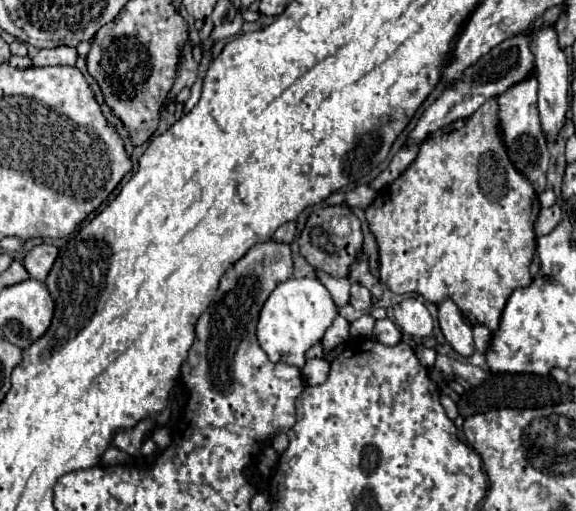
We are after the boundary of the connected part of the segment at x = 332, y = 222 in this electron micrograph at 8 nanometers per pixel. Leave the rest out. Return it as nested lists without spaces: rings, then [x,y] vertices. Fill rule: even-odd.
[[[347,203],[315,209],[309,215],[309,219],[307,219],[307,223],[299,235],[299,251],[305,257],[305,261],[311,267],[321,269],[333,277],[347,277],[349,265],[357,259],[361,247],[363,247],[361,223],[353,215],[353,211],[349,209]]]

